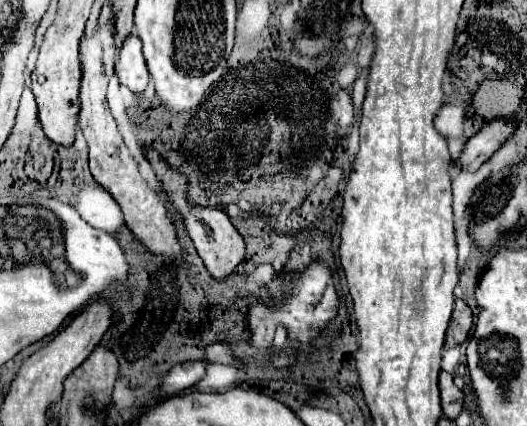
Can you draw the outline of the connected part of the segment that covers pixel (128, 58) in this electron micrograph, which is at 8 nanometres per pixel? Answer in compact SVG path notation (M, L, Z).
M128 35L118 49L116 75L122 85L134 93L142 93L148 85L148 69L142 57L142 43L138 37Z

